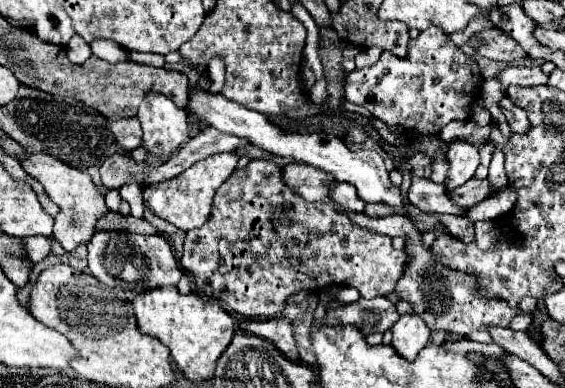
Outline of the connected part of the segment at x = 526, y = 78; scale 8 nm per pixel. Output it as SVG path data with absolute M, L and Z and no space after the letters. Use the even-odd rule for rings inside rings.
M506 67L498 75L498 79L504 87L510 85L532 87L532 85L544 85L548 81L548 75L544 75L540 67Z

